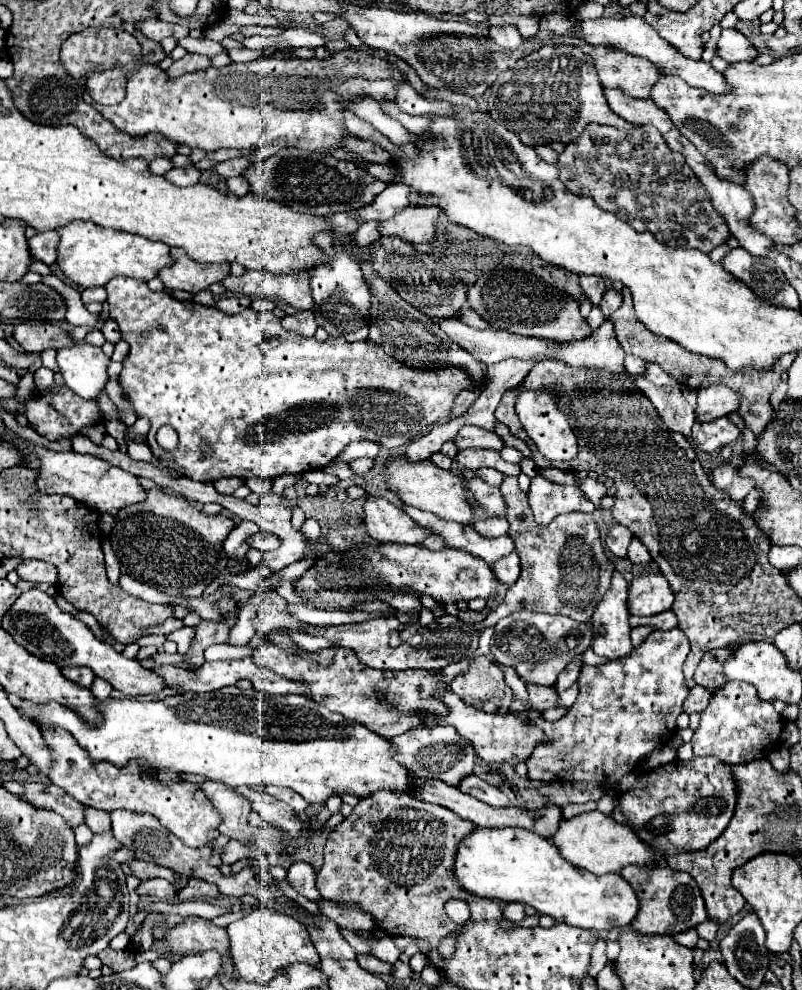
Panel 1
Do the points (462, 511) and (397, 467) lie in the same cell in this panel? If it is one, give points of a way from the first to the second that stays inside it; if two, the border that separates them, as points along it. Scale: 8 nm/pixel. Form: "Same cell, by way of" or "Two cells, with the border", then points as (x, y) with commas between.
Same cell, by way of (428, 498)

